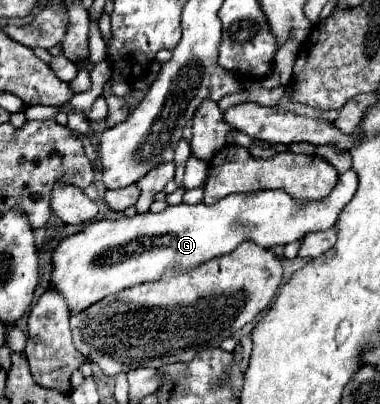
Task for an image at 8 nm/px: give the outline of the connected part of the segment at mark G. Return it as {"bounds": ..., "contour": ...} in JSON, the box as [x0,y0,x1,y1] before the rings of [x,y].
{"bounds":[53,170,357,310],"contour":[[[347,170],[339,176],[337,186],[325,200],[309,200],[309,202],[297,202],[293,196],[281,190],[261,190],[261,192],[247,192],[247,194],[229,194],[221,198],[219,202],[207,206],[207,204],[177,204],[167,206],[161,214],[145,212],[135,214],[131,218],[123,216],[119,220],[97,220],[89,222],[81,232],[63,238],[55,250],[53,250],[53,284],[57,290],[65,296],[71,310],[85,310],[87,306],[99,302],[101,298],[121,292],[125,288],[161,280],[161,276],[167,270],[173,272],[185,272],[189,268],[195,268],[209,258],[223,256],[233,252],[243,240],[253,240],[261,248],[275,248],[285,246],[291,242],[301,240],[307,232],[319,232],[327,230],[335,224],[339,212],[351,202],[353,194],[357,190],[357,174],[353,170]]]}

